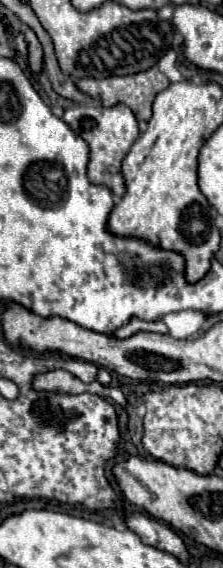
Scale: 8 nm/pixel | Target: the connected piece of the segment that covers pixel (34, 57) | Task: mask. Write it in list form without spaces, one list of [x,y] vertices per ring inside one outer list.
[[[27,28],[25,32],[25,42],[27,42],[27,48],[29,48],[29,66],[33,72],[41,72],[41,66],[43,66],[43,50],[41,50],[41,44],[35,36],[35,32],[31,28]]]

